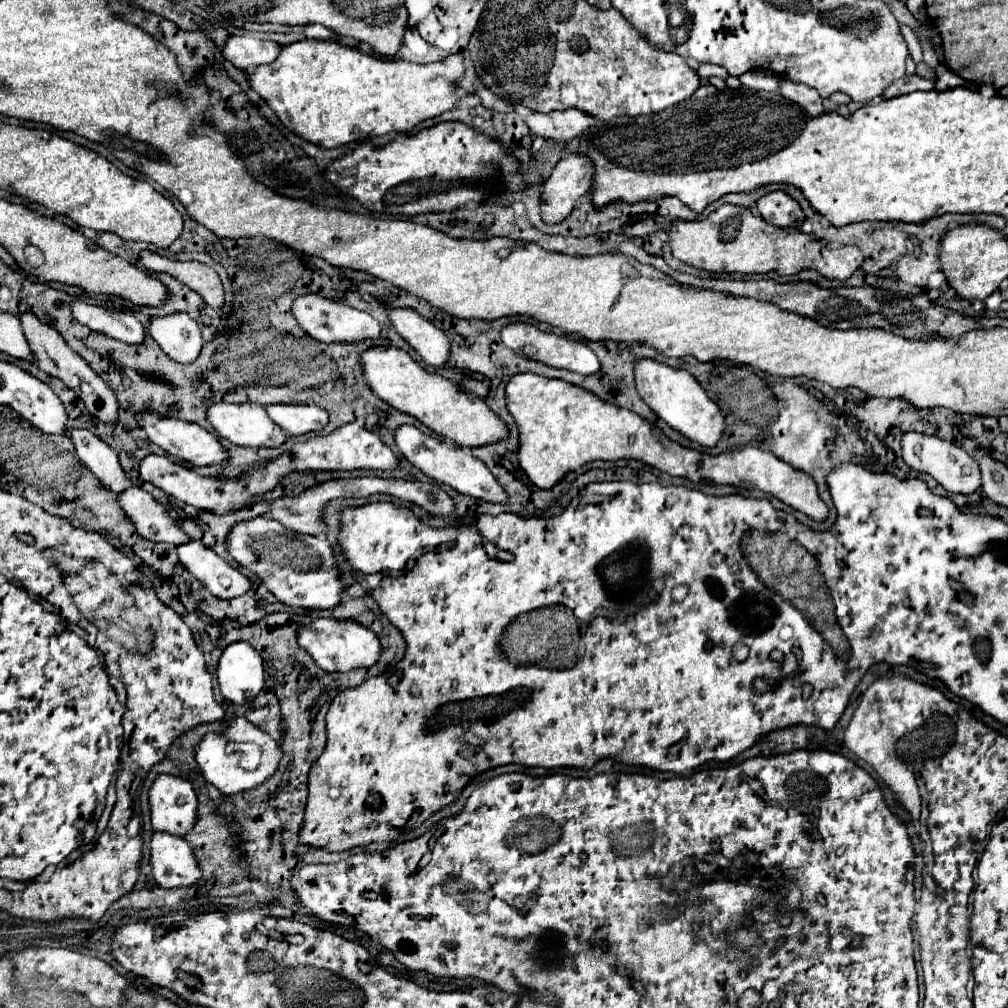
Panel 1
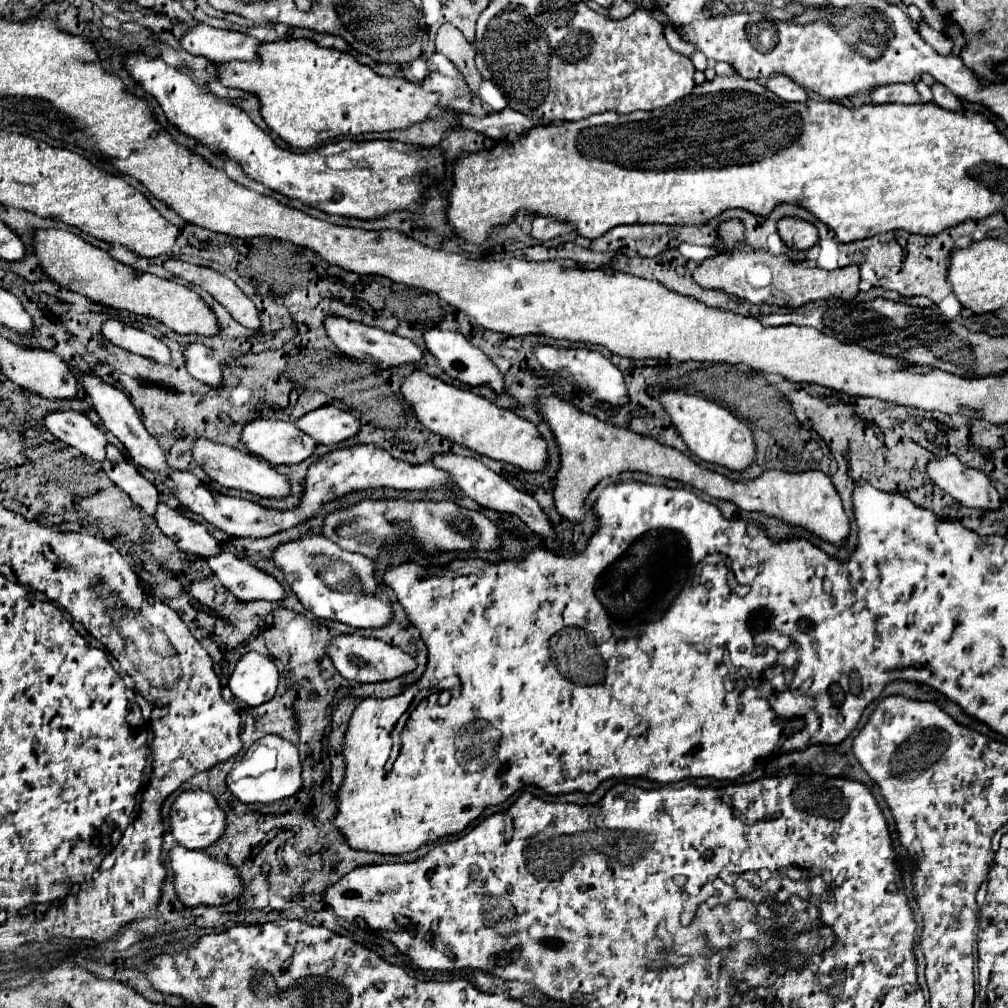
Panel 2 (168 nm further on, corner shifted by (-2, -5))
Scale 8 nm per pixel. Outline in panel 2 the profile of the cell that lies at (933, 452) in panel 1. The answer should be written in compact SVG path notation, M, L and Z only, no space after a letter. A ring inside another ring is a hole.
M956 455L930 461L928 475L932 481L952 495L960 505L974 509L1000 509L1002 497L990 479L972 467L966 467Z

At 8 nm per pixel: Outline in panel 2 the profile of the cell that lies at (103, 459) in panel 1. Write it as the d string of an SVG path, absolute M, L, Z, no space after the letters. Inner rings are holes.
M108 445L108 463L104 463L108 477L126 491L136 505L140 505L148 515L156 513L156 505L160 503L160 493L152 481L142 477L134 463L128 461L128 457L116 449L114 445Z

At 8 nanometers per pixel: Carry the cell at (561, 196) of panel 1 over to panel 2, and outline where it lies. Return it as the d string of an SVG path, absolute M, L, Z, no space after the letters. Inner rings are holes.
M536 217L532 221L532 233L530 235L536 241L550 241L554 237L560 237L566 229L570 229L568 223L558 223L558 221L550 219L550 217Z

